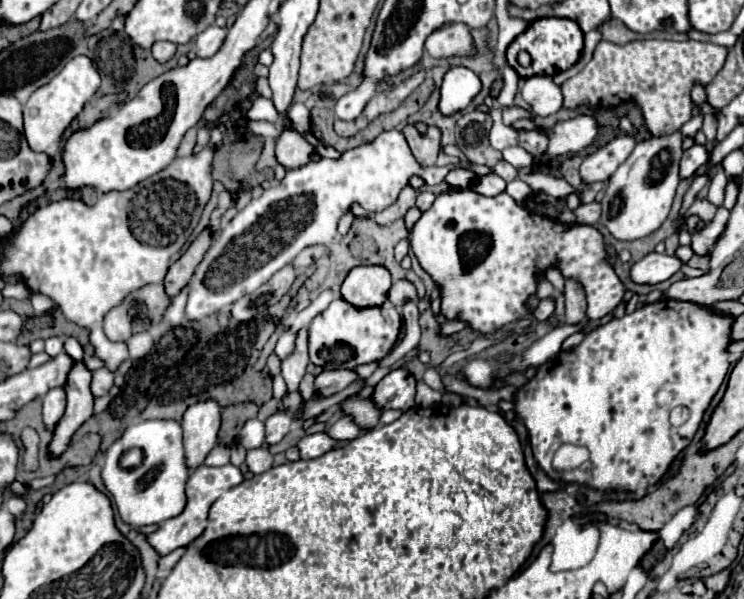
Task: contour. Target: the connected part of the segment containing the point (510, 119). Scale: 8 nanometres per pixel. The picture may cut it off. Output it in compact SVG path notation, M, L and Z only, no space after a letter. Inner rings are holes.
M508 106L508 108L504 108L504 124L506 124L506 126L510 126L510 124L514 124L516 120L522 120L522 118L532 120L534 114L528 112L528 110L524 110L524 108L520 108L520 106Z

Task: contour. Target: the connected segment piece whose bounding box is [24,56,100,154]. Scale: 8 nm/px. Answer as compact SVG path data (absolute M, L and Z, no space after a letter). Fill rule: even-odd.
M88 56L72 58L66 68L48 84L38 88L24 106L24 134L34 152L52 154L64 130L82 112L84 104L100 88L100 74Z

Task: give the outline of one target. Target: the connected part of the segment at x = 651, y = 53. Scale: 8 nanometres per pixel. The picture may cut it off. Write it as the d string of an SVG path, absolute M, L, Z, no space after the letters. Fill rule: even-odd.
M602 40L582 72L562 84L564 106L568 110L574 110L582 104L588 108L614 108L620 102L632 100L640 108L652 136L670 136L692 118L692 88L696 84L708 86L712 82L726 60L726 52L728 50L722 46L694 40L632 40L621 47Z

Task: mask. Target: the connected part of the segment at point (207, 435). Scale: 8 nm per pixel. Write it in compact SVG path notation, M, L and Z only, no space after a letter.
M214 400L194 404L184 412L184 454L186 466L192 470L204 464L210 450L216 446L218 428L220 428L220 408Z

